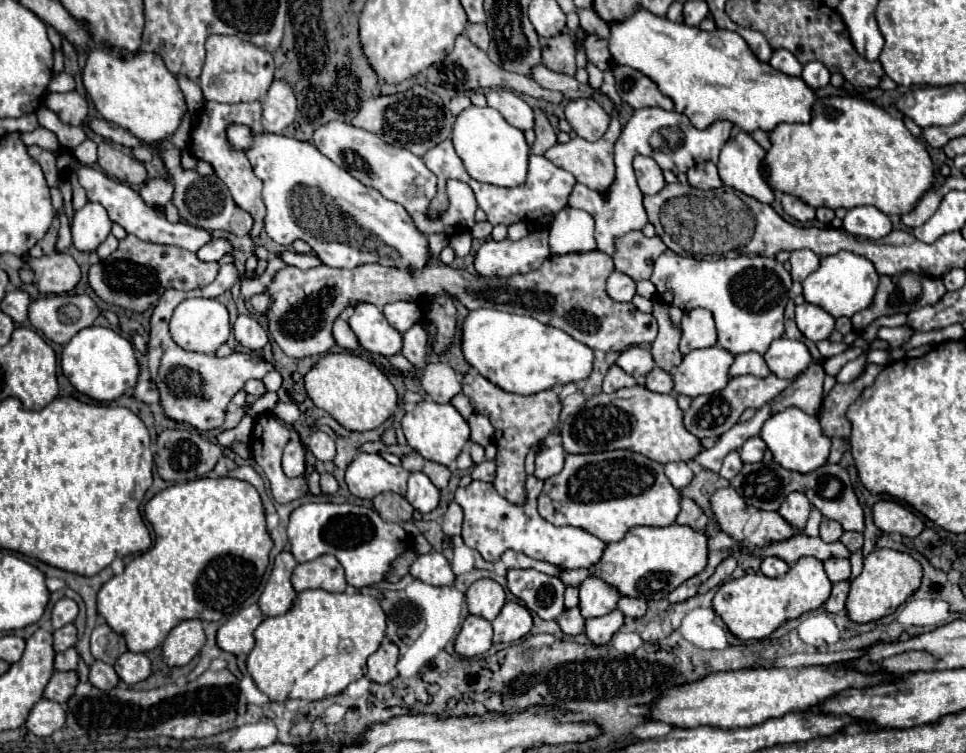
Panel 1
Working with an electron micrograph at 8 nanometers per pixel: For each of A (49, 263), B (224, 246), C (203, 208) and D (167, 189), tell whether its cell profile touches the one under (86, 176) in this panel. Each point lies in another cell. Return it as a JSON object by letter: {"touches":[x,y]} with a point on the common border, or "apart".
{"A":"apart","B":{"touches":[203,245]},"C":{"touches":[195,225]},"D":{"touches":[146,202]}}

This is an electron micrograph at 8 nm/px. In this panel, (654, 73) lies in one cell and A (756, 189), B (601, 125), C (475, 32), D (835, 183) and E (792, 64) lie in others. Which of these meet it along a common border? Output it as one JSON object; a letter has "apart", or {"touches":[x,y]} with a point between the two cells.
{"A":{"touches":[743,131]},"B":"apart","C":"apart","D":{"touches":[797,122]},"E":{"touches":[781,71]}}

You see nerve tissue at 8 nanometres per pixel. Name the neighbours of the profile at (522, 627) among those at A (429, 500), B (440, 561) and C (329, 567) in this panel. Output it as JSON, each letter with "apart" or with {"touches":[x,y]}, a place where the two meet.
{"A":"apart","B":"apart","C":"apart"}

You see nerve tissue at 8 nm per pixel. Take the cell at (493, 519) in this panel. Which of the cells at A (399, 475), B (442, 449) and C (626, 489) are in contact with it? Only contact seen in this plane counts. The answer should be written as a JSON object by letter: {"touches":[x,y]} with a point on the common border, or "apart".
{"A":"apart","B":"apart","C":{"touches":[565,525]}}

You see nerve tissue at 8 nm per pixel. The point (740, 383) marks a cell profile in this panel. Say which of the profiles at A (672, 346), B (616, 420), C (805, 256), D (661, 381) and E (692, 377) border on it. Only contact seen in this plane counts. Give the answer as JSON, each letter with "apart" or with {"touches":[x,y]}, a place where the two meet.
{"A":"apart","B":{"touches":[688,429]},"C":"apart","D":"apart","E":{"touches":[715,391]}}

